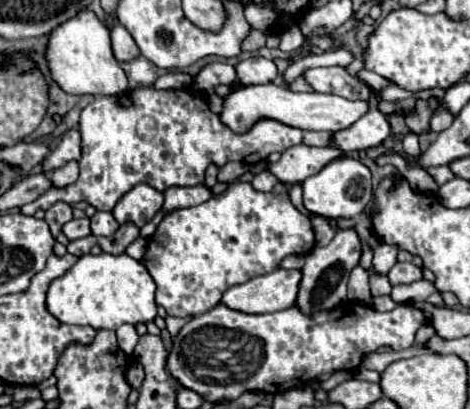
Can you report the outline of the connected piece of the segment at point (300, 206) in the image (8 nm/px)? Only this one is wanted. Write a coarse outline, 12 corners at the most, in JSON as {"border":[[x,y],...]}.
{"border":[[300,185],[292,187],[290,199],[292,205],[304,213],[304,215],[314,215],[306,211],[302,203],[302,187]]}

